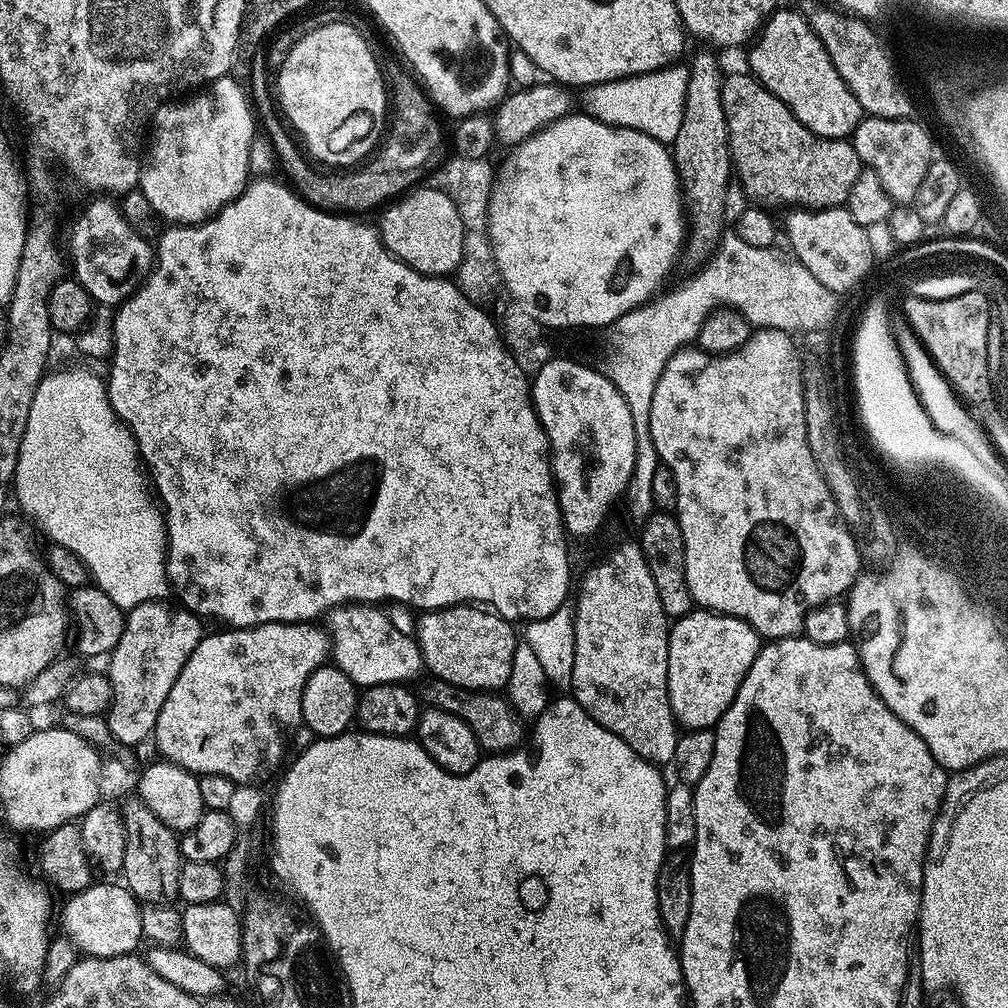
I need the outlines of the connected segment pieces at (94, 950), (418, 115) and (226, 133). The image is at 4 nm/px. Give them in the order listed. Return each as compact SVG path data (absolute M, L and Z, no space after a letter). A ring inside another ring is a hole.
M93 882L86 890L69 895L65 900L68 901L64 904L64 928L66 930L64 932L66 933L67 938L72 941L84 956L127 956L135 953L137 951L136 947L138 947L139 944L142 944L142 941L144 940L144 935L142 934L142 914L140 913L142 905L140 901L128 891L123 883L100 884L100 882Z
M407 75L401 78L400 97L397 100L395 97L394 100L396 136L390 137L389 140L387 137L375 149L374 155L359 166L351 170L337 171L340 172L337 176L315 176L314 173L308 172L308 164L304 161L305 153L298 144L273 144L279 171L282 170L288 175L287 183L297 196L325 212L360 214L356 212L368 212L371 208L379 209L387 205L425 179L424 167L440 152L441 117L436 105L429 100L427 92L418 86L415 75Z
M226 75L213 80L200 90L204 92L189 100L165 102L152 115L138 190L146 194L161 221L176 226L203 224L248 187L250 146L258 124L245 85L232 79Z

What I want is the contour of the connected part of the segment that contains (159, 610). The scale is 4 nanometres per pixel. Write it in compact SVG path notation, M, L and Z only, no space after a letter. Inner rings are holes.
M151 600L127 609L122 638L107 657L106 675L112 681L112 704L106 713L106 725L122 745L136 744L156 731L158 714L170 686L182 674L186 658L194 654L198 642L206 635L201 617L183 606L171 608L168 602Z

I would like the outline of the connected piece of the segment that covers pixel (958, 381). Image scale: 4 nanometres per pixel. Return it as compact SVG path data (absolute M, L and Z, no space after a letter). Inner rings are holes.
M957 291L941 297L940 300L927 300L909 294L904 298L904 316L940 369L941 375L973 413L988 414L990 401L988 379L985 377L987 365L984 362L987 312L983 296Z

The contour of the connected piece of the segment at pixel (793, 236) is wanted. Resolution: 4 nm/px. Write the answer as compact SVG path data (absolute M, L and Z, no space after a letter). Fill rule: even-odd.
M847 207L819 210L794 210L788 215L788 240L792 243L791 255L799 260L822 286L843 294L848 292L872 268L872 244L868 241L869 229L862 227L848 213Z

